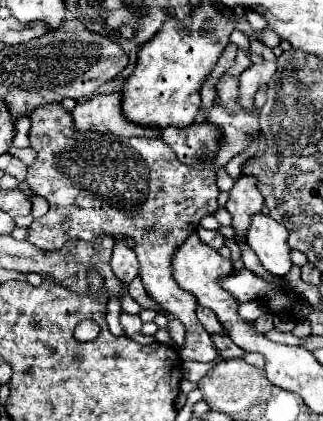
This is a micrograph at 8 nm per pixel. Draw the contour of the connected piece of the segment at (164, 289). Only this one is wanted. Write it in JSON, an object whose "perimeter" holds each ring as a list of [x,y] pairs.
{"perimeter":[[[45,103],[31,115],[31,131],[29,131],[29,147],[37,151],[37,157],[27,173],[27,185],[37,191],[37,195],[49,201],[49,211],[35,219],[29,227],[27,241],[37,245],[39,249],[61,249],[65,241],[71,237],[93,239],[97,235],[113,235],[113,237],[129,237],[135,241],[133,249],[137,253],[141,265],[141,281],[145,285],[147,295],[167,313],[175,315],[185,325],[185,347],[179,351],[183,361],[213,361],[217,359],[217,351],[211,343],[211,337],[205,333],[195,315],[197,301],[191,293],[183,291],[173,275],[171,275],[171,257],[175,249],[195,231],[203,217],[213,215],[217,211],[217,173],[209,169],[193,169],[189,165],[179,163],[177,155],[161,143],[161,139],[147,137],[115,137],[115,135],[97,135],[83,133],[73,127],[71,113],[61,103]]]}

